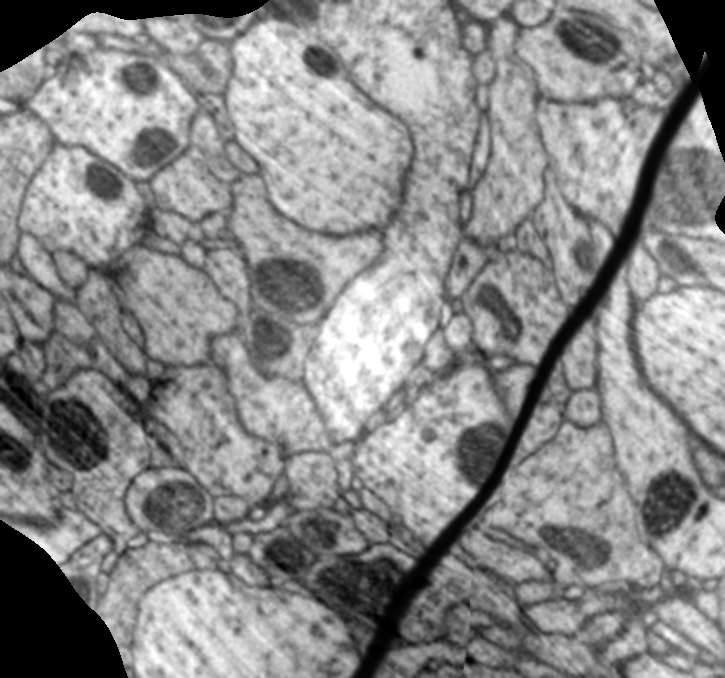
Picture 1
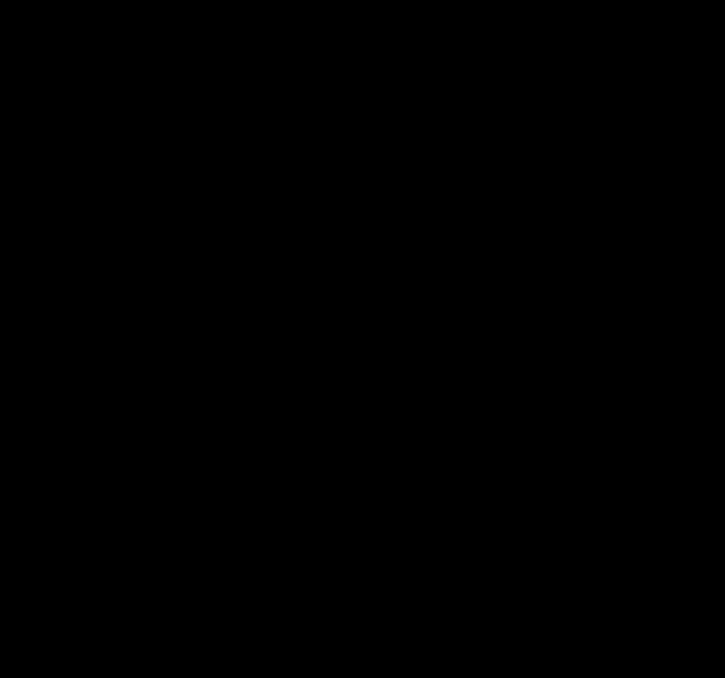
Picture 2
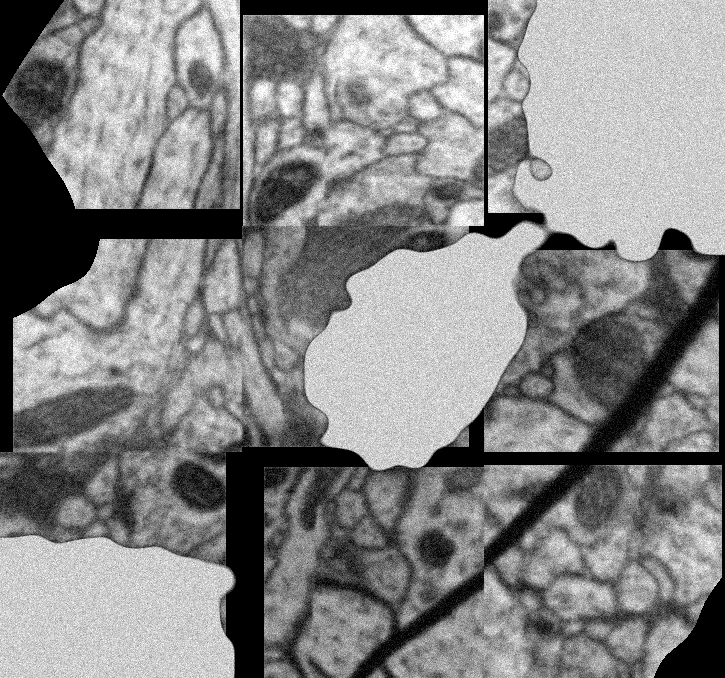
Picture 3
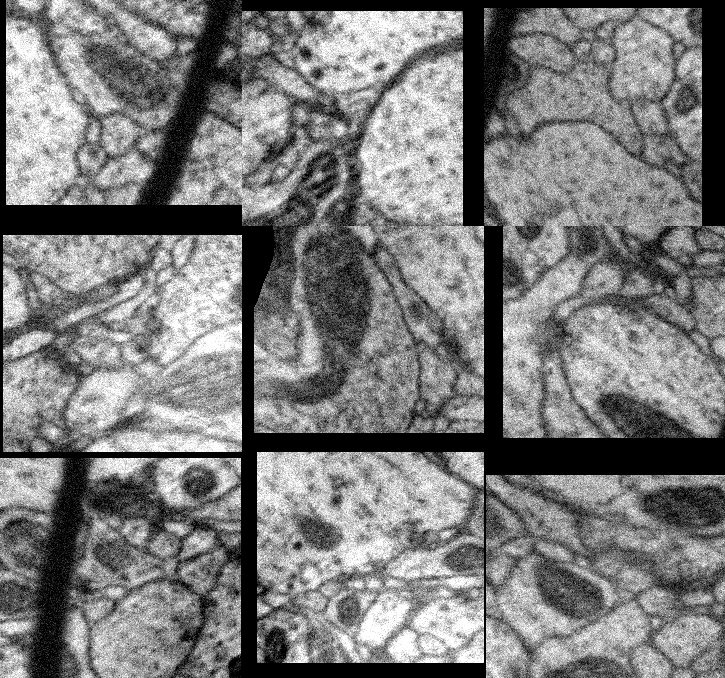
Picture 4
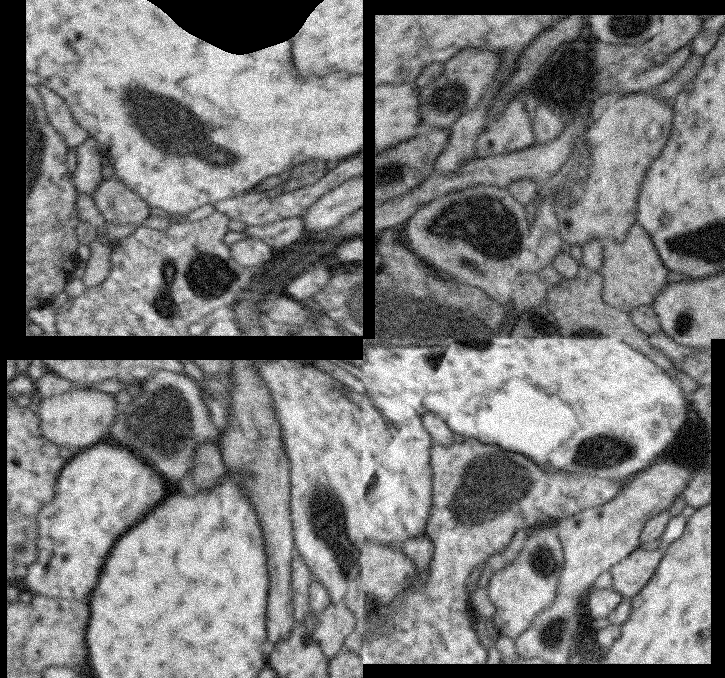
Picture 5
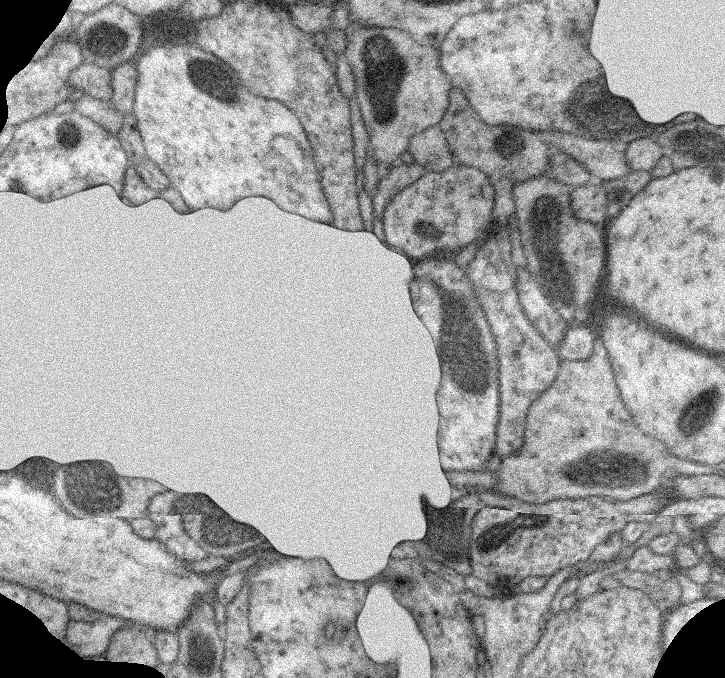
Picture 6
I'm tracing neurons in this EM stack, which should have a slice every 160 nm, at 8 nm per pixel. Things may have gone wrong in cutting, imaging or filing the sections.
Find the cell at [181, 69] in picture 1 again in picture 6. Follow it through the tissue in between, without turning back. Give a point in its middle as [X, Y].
[124, 80]

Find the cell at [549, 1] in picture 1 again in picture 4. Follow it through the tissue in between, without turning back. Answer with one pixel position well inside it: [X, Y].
[653, 669]

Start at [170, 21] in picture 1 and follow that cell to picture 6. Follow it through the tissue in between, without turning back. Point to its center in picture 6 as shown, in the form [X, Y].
[98, 81]

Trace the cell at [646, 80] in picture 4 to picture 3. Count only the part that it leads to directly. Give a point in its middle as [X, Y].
[475, 91]

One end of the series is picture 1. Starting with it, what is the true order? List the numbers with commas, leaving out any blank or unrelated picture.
1, 6, 4, 5, 3

